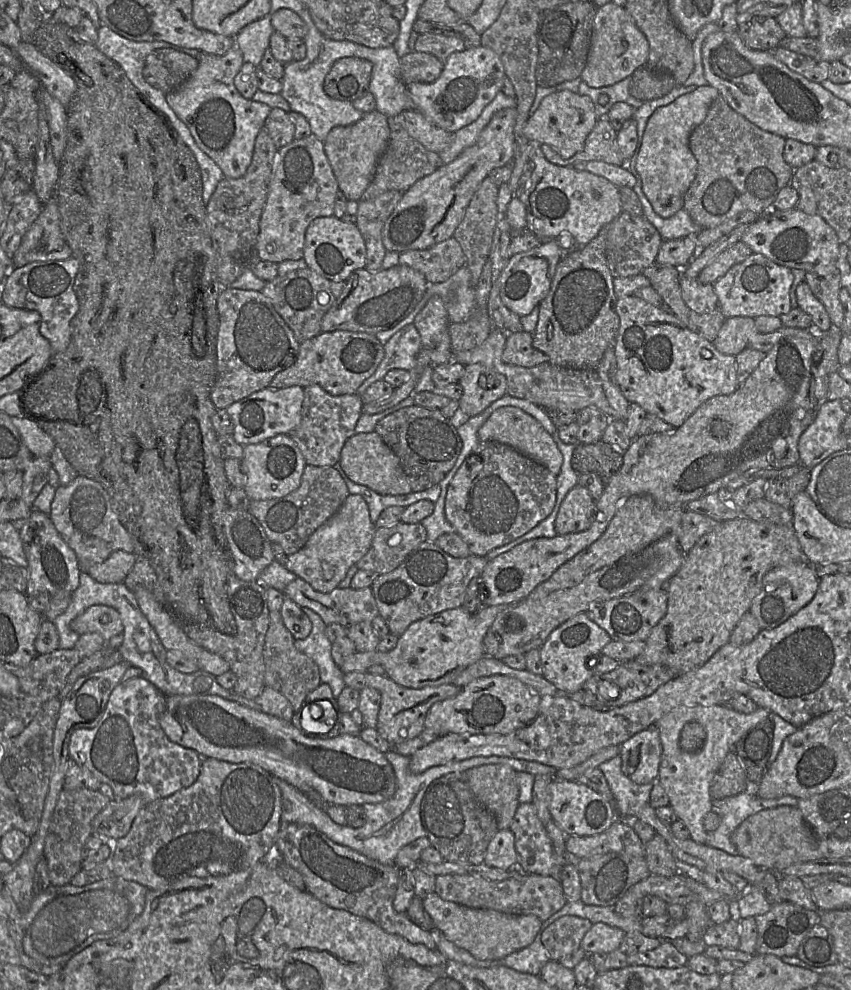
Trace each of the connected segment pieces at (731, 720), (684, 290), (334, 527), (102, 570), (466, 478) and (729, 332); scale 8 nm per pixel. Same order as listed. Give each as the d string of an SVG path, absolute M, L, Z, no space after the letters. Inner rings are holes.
M712 705L712 706L680 706L662 716L656 723L655 727L659 731L662 745L662 753L660 758L659 772L657 782L665 790L669 798L669 806L672 807L678 819L682 820L688 831L689 838L699 844L705 844L707 832L703 826L704 816L712 811L712 798L710 796L710 783L724 761L726 755L733 751L736 742L751 728L759 722L765 720L770 715L767 709L758 707L754 712L745 714L737 712L728 705ZM691 721L700 723L706 731L706 739L702 748L696 753L683 751L679 746L680 732L683 726Z
M680 270L680 288L683 301L696 313L711 313L718 308L713 284L703 284L697 278L682 276Z
M349 494L337 512L308 538L305 545L289 555L285 567L321 593L329 593L345 578L348 570L368 552L374 534L369 508L360 494Z
M117 550L112 552L103 562L90 566L87 574L100 583L123 582L136 560L131 552Z
M497 441L480 442L466 457L447 487L445 517L468 545L474 556L485 557L491 550L528 533L546 519L557 498L557 475L544 465Z
M743 316L727 318L713 341L716 349L724 355L736 356L748 348L751 338L759 333L754 320Z

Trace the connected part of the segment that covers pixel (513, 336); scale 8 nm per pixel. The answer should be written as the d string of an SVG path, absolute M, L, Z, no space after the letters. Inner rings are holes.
M524 330L507 333L502 360L511 365L535 367L549 361L549 357L533 346L533 334Z

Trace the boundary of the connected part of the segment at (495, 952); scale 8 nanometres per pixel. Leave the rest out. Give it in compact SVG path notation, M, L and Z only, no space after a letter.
M436 892L423 899L423 906L434 923L434 931L439 931L457 947L479 960L500 960L529 946L542 924L535 915L513 915L492 909L470 908L444 900Z

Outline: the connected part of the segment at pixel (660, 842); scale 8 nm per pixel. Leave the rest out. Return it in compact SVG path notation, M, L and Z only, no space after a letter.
M659 834L644 845L645 860L651 874L673 876L681 870L681 865L675 860L666 841Z

